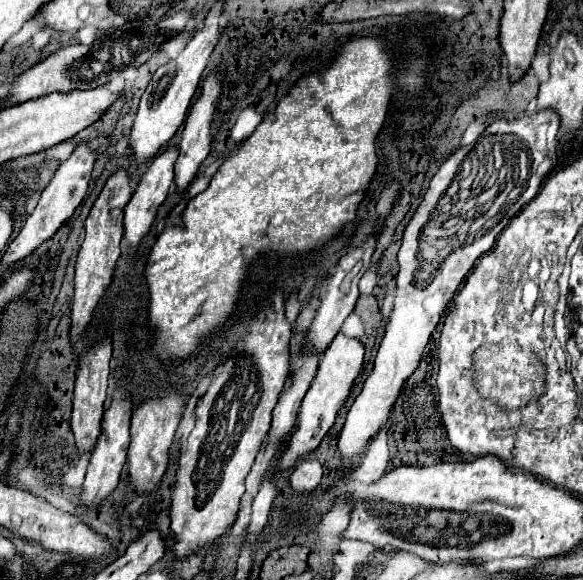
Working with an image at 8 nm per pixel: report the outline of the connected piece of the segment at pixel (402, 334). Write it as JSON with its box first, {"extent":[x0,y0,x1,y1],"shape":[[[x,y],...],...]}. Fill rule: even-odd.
{"extent":[339,111,559,467],"shape":[[[539,111],[533,117],[523,117],[523,119],[515,119],[515,121],[503,121],[503,119],[493,121],[473,145],[459,147],[433,175],[421,205],[417,207],[415,215],[409,219],[405,233],[403,233],[403,243],[401,243],[399,257],[397,257],[399,273],[397,273],[395,309],[389,317],[385,337],[377,351],[375,367],[373,367],[371,375],[367,377],[363,391],[351,405],[345,427],[339,437],[339,453],[343,457],[345,467],[349,467],[351,461],[367,449],[369,441],[377,435],[381,425],[389,419],[389,413],[393,409],[395,399],[399,397],[403,383],[417,369],[423,349],[429,343],[429,337],[435,331],[449,301],[453,299],[459,283],[475,267],[475,261],[495,245],[499,233],[509,225],[509,221],[537,195],[543,179],[555,167],[557,131],[559,131],[559,119],[557,119],[557,113],[553,113],[553,111]]]}

